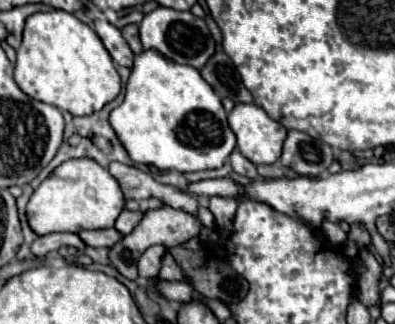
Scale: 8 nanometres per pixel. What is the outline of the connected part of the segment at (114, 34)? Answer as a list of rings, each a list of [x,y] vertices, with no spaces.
[[[96,17],[92,21],[92,29],[98,33],[98,37],[102,39],[106,51],[110,53],[110,57],[118,63],[118,65],[124,65],[124,67],[132,67],[132,61],[134,61],[134,53],[130,51],[126,39],[122,37],[120,29],[110,25],[104,17]]]

